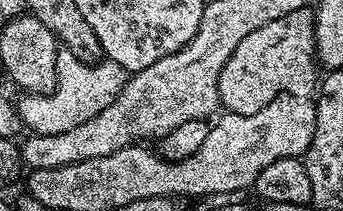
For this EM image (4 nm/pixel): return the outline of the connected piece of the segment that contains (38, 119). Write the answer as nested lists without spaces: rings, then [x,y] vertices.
[[[59,50],[57,54],[57,66],[55,67],[55,91],[49,92],[46,94],[27,94],[24,95],[22,98],[23,101],[18,101],[17,107],[19,110],[19,118],[20,121],[24,125],[27,124],[29,127],[31,127],[30,131],[35,134],[57,134],[58,132],[64,132],[65,130],[73,130],[73,126],[77,126],[81,122],[85,122],[89,118],[93,118],[98,112],[101,110],[105,110],[105,106],[109,106],[111,103],[114,102],[115,96],[118,92],[123,89],[125,85],[125,73],[122,68],[119,67],[118,64],[113,64],[110,62],[96,62],[93,64],[84,64],[83,61],[76,58],[76,56],[73,55],[72,52],[66,51],[66,50]]]

